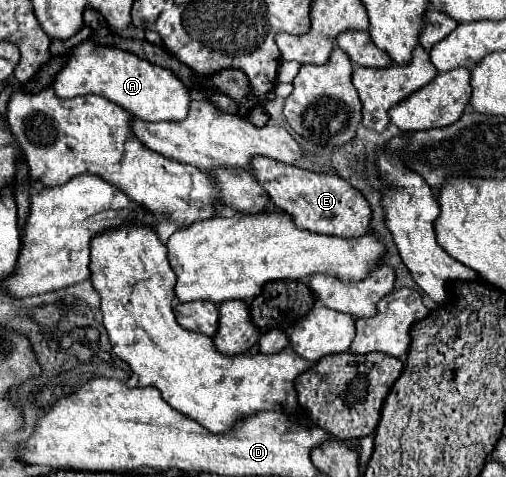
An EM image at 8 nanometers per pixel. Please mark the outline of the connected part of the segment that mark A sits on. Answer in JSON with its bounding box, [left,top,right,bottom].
[54,40,190,120]

